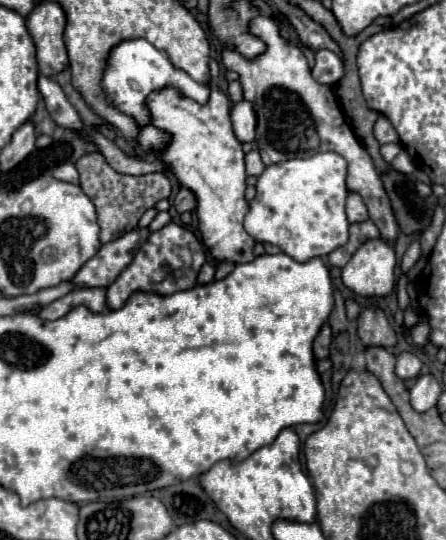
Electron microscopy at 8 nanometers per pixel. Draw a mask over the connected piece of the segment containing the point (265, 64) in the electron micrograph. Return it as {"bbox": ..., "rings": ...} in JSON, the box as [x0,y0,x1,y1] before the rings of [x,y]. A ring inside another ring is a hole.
{"bbox":[222,16,398,244],"rings":[[[256,16],[248,22],[248,30],[252,36],[260,36],[264,40],[266,50],[256,56],[256,60],[248,60],[240,56],[236,48],[222,48],[222,64],[228,70],[240,74],[240,82],[244,88],[244,98],[254,104],[258,128],[256,128],[256,144],[262,154],[264,164],[280,164],[292,158],[306,158],[316,152],[336,152],[344,156],[348,162],[346,186],[350,192],[362,196],[370,220],[378,226],[384,240],[394,244],[398,236],[398,224],[392,216],[388,196],[382,188],[382,182],[374,170],[372,158],[356,140],[350,124],[346,122],[336,94],[330,86],[312,80],[312,72],[306,56],[296,46],[290,46],[278,32],[278,24],[270,16]]]}

